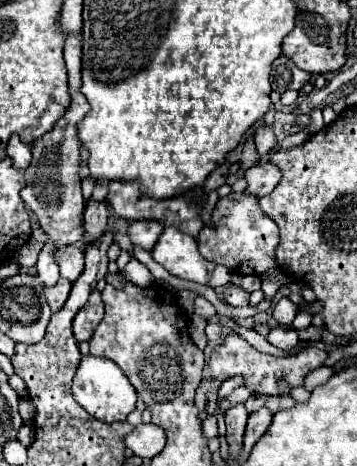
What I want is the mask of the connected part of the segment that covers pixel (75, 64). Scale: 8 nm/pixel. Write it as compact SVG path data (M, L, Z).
M77 35L77 39L69 39L69 43L65 43L65 63L67 63L67 71L69 71L69 93L71 93L71 105L67 109L67 113L57 121L57 125L45 133L43 137L39 137L35 143L33 143L33 161L31 165L25 169L25 179L27 179L27 185L25 189L21 191L21 197L25 201L25 205L35 211L35 215L39 217L39 223L41 223L41 229L49 235L47 237L47 243L53 243L57 249L59 247L65 247L65 245L71 245L75 241L79 241L83 237L83 209L85 209L85 203L83 203L83 195L81 195L81 179L77 175L79 171L79 149L81 149L81 143L77 139L77 123L87 115L89 111L89 103L85 99L83 93L79 93L81 89L81 35Z

